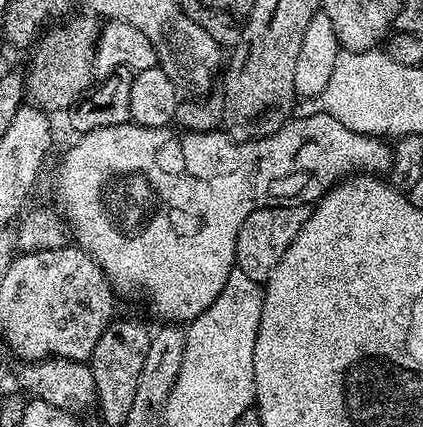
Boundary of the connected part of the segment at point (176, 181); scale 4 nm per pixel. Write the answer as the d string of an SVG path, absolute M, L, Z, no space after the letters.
M313 112L310 116L299 116L290 119L279 130L275 130L275 134L264 136L258 140L242 140L240 142L233 139L228 132L224 130L214 130L212 132L191 132L178 130L176 127L170 126L168 128L148 128L147 126L139 126L132 122L126 122L119 126L103 126L99 130L91 130L90 132L82 132L76 137L77 141L70 146L65 152L65 157L61 160L61 173L57 176L57 204L60 215L63 217L64 223L67 225L68 231L73 232L76 247L82 248L88 256L97 263L105 272L105 276L109 279L109 283L113 285L118 293L121 292L125 296L129 296L132 292L142 292L147 299L153 303L153 308L162 316L162 321L165 322L188 322L195 319L199 314L203 314L203 310L207 310L207 306L211 306L211 302L215 302L215 298L219 298L219 290L223 290L223 285L227 282L227 274L231 274L231 270L236 265L236 235L239 234L239 228L246 221L249 214L253 214L260 208L265 207L293 207L300 204L314 205L326 192L331 191L333 185L340 184L342 180L354 174L385 174L392 169L393 166L393 150L392 147L380 136L364 136L355 130L347 130L347 126L343 126L343 122L335 122L335 118L331 118L322 112Z

